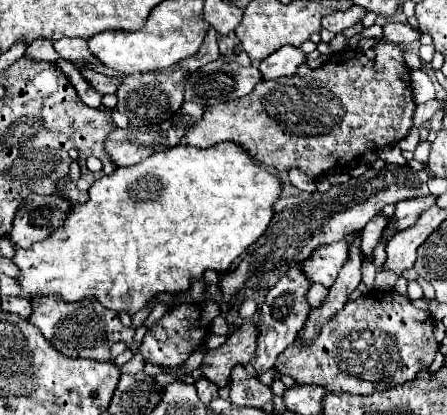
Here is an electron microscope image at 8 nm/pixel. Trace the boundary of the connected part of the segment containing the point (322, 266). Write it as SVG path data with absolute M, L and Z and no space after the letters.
M334 242L328 246L320 246L318 250L314 250L312 258L304 262L302 270L308 274L308 278L312 278L312 282L320 282L326 288L330 288L334 284L340 268L350 258L348 250L350 248L346 242Z

